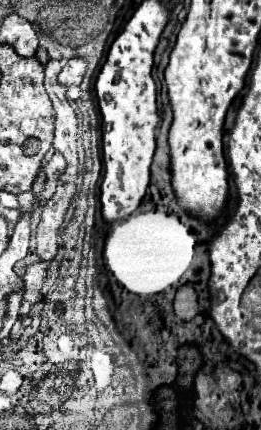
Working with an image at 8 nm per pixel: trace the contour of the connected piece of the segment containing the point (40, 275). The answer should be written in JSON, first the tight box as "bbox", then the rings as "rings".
{"bbox":[21,261,49,317],"rings":[[[37,261],[37,263],[31,263],[25,267],[25,275],[23,275],[25,307],[23,307],[21,317],[27,317],[27,309],[33,309],[41,301],[41,287],[47,277],[47,267],[49,267],[49,263],[43,263],[43,261]]]}

